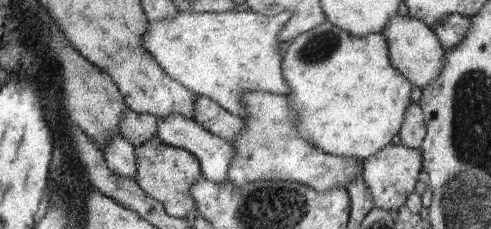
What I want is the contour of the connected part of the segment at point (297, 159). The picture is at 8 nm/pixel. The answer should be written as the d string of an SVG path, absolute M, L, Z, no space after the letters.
M245 92L241 100L243 108L247 108L247 118L242 118L247 128L230 142L235 148L235 156L227 170L227 179L235 186L267 180L287 181L309 186L315 192L327 192L333 188L345 188L345 184L351 184L351 180L363 175L363 159L321 152L321 148L315 148L315 144L309 144L309 140L299 136L295 130L297 116L293 114L287 96Z

